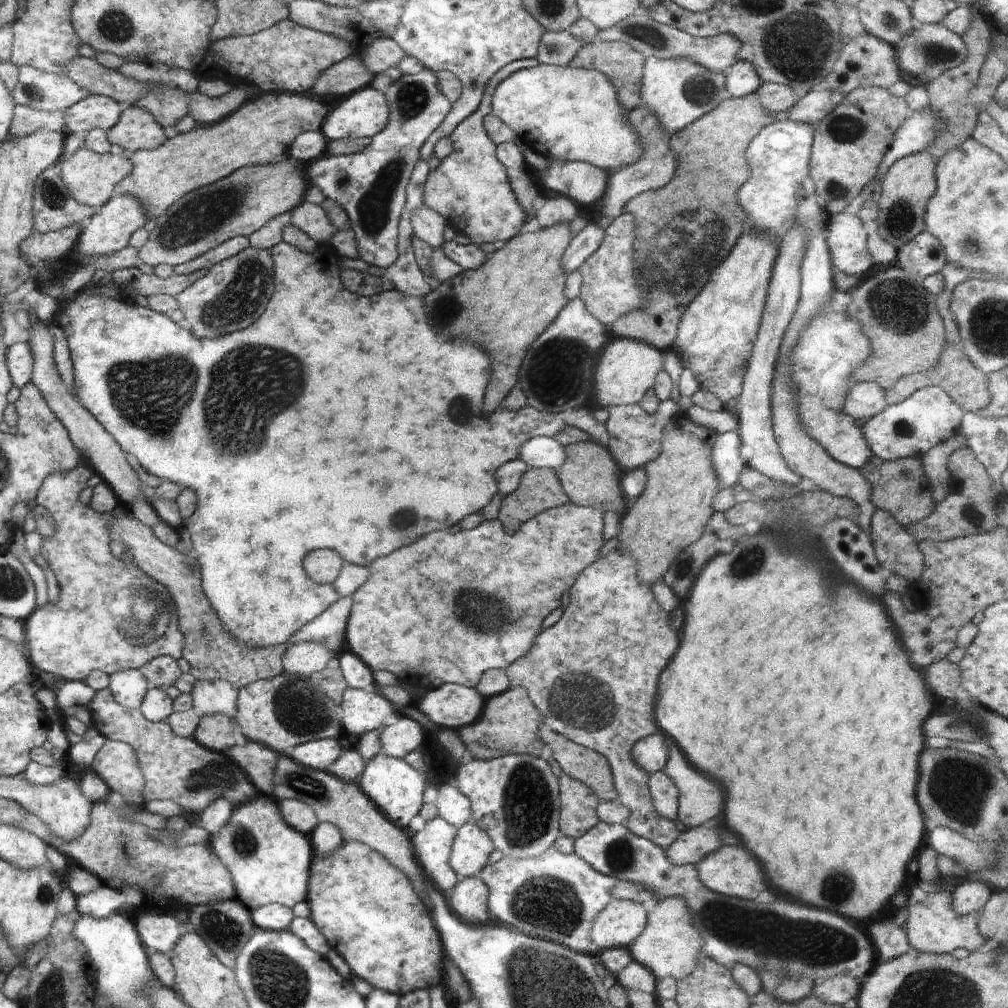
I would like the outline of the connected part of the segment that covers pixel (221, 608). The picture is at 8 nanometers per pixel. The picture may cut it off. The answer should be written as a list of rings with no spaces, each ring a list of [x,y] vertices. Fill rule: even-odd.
[[[280,241],[280,242],[279,242],[279,243],[278,243],[278,244],[275,244],[275,245],[274,245],[274,246],[273,246],[273,247],[272,247],[272,248],[271,248],[271,259],[272,259],[272,262],[273,262],[273,263],[274,263],[274,266],[273,266],[273,277],[274,277],[274,288],[273,288],[273,293],[272,293],[272,294],[271,294],[271,297],[270,297],[270,300],[269,300],[269,301],[268,301],[268,304],[267,304],[267,307],[266,307],[266,310],[265,310],[265,311],[264,311],[264,314],[262,314],[262,316],[260,316],[260,318],[258,318],[258,320],[256,320],[256,322],[254,322],[254,324],[252,324],[252,326],[248,326],[248,328],[246,328],[246,330],[244,330],[244,334],[242,334],[242,331],[236,331],[236,332],[233,332],[233,333],[230,333],[230,334],[229,334],[229,335],[228,335],[228,340],[226,340],[226,335],[224,335],[224,336],[221,336],[221,337],[218,337],[218,338],[217,338],[217,339],[199,339],[199,338],[196,338],[196,337],[195,337],[195,336],[194,336],[194,335],[193,335],[193,334],[192,334],[192,333],[191,333],[191,332],[190,332],[190,331],[189,331],[189,330],[188,330],[188,331],[187,331],[187,330],[186,330],[186,329],[182,329],[182,328],[181,328],[181,326],[180,326],[180,325],[177,325],[177,324],[176,324],[176,323],[175,323],[175,322],[174,322],[174,321],[173,321],[173,320],[170,320],[170,317],[169,317],[169,316],[168,316],[168,315],[166,315],[166,314],[162,314],[162,313],[159,313],[159,312],[156,312],[156,311],[155,311],[155,310],[152,310],[152,308],[150,308],[150,307],[149,307],[149,306],[147,306],[147,305],[143,305],[143,306],[139,306],[139,305],[137,305],[137,304],[127,304],[127,303],[126,303],[126,302],[123,302],[123,301],[122,301],[122,300],[121,300],[121,299],[116,299],[116,298],[112,298],[112,297],[110,297],[110,296],[103,296],[103,295],[102,295],[102,294],[95,294],[95,293],[92,293],[92,291],[91,291],[91,290],[90,290],[90,289],[87,289],[87,286],[86,286],[86,288],[84,288],[84,289],[82,289],[82,290],[81,290],[81,291],[78,291],[78,292],[77,292],[77,293],[76,293],[76,294],[75,294],[75,296],[74,296],[74,297],[72,297],[72,298],[71,298],[71,299],[70,299],[70,300],[69,300],[69,301],[67,301],[67,302],[66,302],[66,304],[64,304],[64,306],[61,306],[61,307],[60,307],[60,305],[59,305],[59,303],[58,303],[58,297],[60,297],[60,296],[61,296],[61,295],[62,295],[62,294],[64,294],[64,280],[62,280],[62,279],[59,279],[59,274],[58,274],[58,275],[55,275],[55,276],[54,276],[54,278],[53,278],[53,279],[52,279],[52,280],[51,280],[51,281],[46,281],[46,282],[45,282],[45,283],[44,283],[44,284],[42,284],[42,283],[40,283],[40,282],[37,282],[37,284],[36,284],[36,285],[37,285],[37,290],[38,290],[38,291],[40,291],[40,292],[41,292],[41,293],[42,293],[42,294],[43,294],[43,295],[48,295],[48,296],[49,296],[49,297],[52,297],[52,298],[54,298],[54,299],[56,299],[56,300],[57,300],[57,305],[58,305],[58,306],[59,306],[59,310],[58,310],[58,314],[57,314],[57,315],[56,315],[56,317],[55,317],[55,323],[56,323],[56,324],[57,324],[57,325],[58,325],[58,326],[60,326],[60,327],[61,327],[61,328],[62,328],[62,330],[63,330],[63,331],[64,331],[64,334],[65,334],[65,335],[66,335],[66,336],[65,336],[65,337],[66,337],[66,340],[67,340],[67,341],[68,341],[68,346],[69,346],[69,350],[70,350],[70,357],[71,357],[71,360],[72,360],[72,362],[73,362],[73,374],[74,374],[74,390],[76,390],[76,394],[75,394],[75,395],[74,395],[74,396],[76,396],[76,397],[78,397],[78,398],[79,398],[79,401],[80,401],[80,402],[81,402],[81,403],[82,403],[82,404],[83,404],[83,405],[84,405],[84,406],[85,406],[85,408],[86,408],[86,409],[88,409],[88,412],[90,412],[90,414],[92,414],[92,416],[94,416],[94,418],[96,418],[96,420],[97,420],[97,421],[98,421],[98,422],[100,422],[100,424],[101,424],[101,425],[102,425],[102,426],[103,426],[103,427],[104,427],[104,428],[105,428],[105,429],[106,429],[106,430],[107,430],[107,431],[108,431],[108,432],[109,432],[109,433],[110,433],[110,434],[111,434],[111,435],[112,435],[112,436],[113,436],[113,437],[114,437],[114,440],[116,440],[116,442],[117,442],[117,443],[118,443],[118,444],[119,444],[119,445],[120,445],[120,446],[121,446],[121,447],[122,447],[122,450],[123,450],[123,451],[124,451],[124,452],[125,452],[125,453],[128,453],[128,454],[129,454],[129,455],[132,455],[132,456],[134,456],[134,458],[136,458],[136,460],[135,460],[135,464],[136,464],[136,465],[140,465],[140,466],[141,466],[141,468],[142,468],[142,469],[144,469],[144,470],[146,470],[146,471],[147,471],[147,472],[148,472],[148,473],[150,473],[150,474],[154,474],[154,475],[156,475],[156,476],[158,476],[158,478],[160,478],[160,479],[162,479],[162,478],[164,478],[164,479],[168,479],[168,480],[171,480],[171,481],[172,481],[172,482],[175,482],[175,483],[176,483],[176,484],[179,484],[179,485],[180,485],[180,486],[181,486],[181,488],[186,488],[186,489],[192,489],[192,490],[194,490],[194,492],[195,492],[195,493],[196,493],[196,494],[198,494],[198,498],[197,498],[197,505],[196,505],[196,508],[195,508],[195,511],[194,511],[194,512],[193,512],[193,513],[192,513],[192,516],[189,516],[189,517],[188,517],[188,518],[187,518],[187,519],[186,519],[186,521],[185,521],[185,522],[184,522],[184,525],[185,525],[185,526],[186,526],[186,527],[187,527],[187,528],[188,528],[188,530],[189,530],[189,531],[190,531],[190,536],[191,536],[191,538],[192,538],[192,544],[194,544],[194,552],[196,552],[196,558],[195,558],[195,559],[196,559],[196,560],[197,560],[197,561],[198,561],[198,562],[199,562],[199,565],[200,565],[200,572],[201,572],[201,585],[202,585],[202,588],[203,588],[203,591],[204,591],[204,594],[205,594],[205,596],[206,596],[206,598],[207,598],[207,599],[208,599],[208,600],[209,600],[209,601],[210,601],[210,604],[211,604],[211,605],[212,605],[212,608],[213,608],[213,610],[214,610],[214,611],[216,611],[216,612],[217,612],[217,613],[218,613],[218,616],[219,616],[219,617],[220,617],[220,620],[221,620],[221,621],[222,621],[222,622],[223,622],[223,623],[224,623],[224,624],[225,624],[225,628],[226,628],[226,629],[228,629],[228,630],[229,630],[229,633],[230,633],[230,634],[231,634],[231,635],[232,635],[232,636],[233,636],[233,637],[234,637],[234,638],[235,638],[235,639],[236,639],[236,640],[237,640],[237,642],[238,642],[238,641],[240,641],[240,642],[241,642],[241,643],[242,643],[242,644],[243,644],[243,645],[244,645],[244,646],[246,646],[246,645],[248,645],[248,646],[251,646],[251,647],[258,647],[258,648],[260,648],[260,647],[267,647],[267,646],[274,646],[274,645],[282,645],[282,644],[286,644],[286,643],[287,643],[287,642],[288,642],[288,640],[289,640],[289,639],[290,639],[290,638],[291,638],[291,636],[292,636],[292,635],[293,635],[293,634],[294,634],[294,633],[295,633],[295,632],[296,632],[296,631],[297,631],[297,630],[298,630],[298,629],[299,629],[299,628],[300,628],[300,627],[301,627],[301,626],[302,626],[302,625],[305,625],[305,624],[308,624],[308,623],[309,623],[309,622],[310,622],[310,621],[311,621],[311,620],[314,620],[314,619],[315,619],[315,618],[316,618],[316,617],[317,617],[317,616],[318,616],[318,615],[319,615],[319,614],[322,614],[322,613],[323,613],[323,612],[324,612],[324,611],[325,611],[325,610],[326,610],[326,609],[328,609],[328,607],[330,607],[330,606],[331,606],[331,605],[333,605],[333,604],[334,604],[334,603],[335,603],[335,602],[337,602],[337,601],[338,601],[338,600],[339,600],[339,599],[340,599],[340,596],[339,596],[339,594],[338,594],[338,592],[337,592],[337,591],[336,591],[336,589],[335,589],[335,588],[334,588],[334,583],[333,583],[333,585],[332,585],[332,584],[316,584],[316,583],[314,583],[314,582],[312,582],[312,581],[311,581],[311,580],[310,580],[310,579],[309,579],[309,578],[308,578],[308,577],[307,577],[307,576],[306,576],[306,573],[305,573],[305,571],[304,571],[304,569],[303,569],[303,566],[302,566],[302,562],[303,562],[303,559],[304,559],[304,557],[305,557],[305,555],[306,555],[306,554],[308,554],[308,552],[310,552],[310,551],[313,551],[313,550],[316,550],[316,548],[334,548],[334,550],[336,550],[336,552],[340,552],[340,556],[342,556],[342,558],[344,558],[344,560],[346,560],[346,562],[348,562],[348,563],[356,563],[356,564],[357,564],[357,565],[367,565],[367,566],[368,566],[368,564],[369,564],[369,563],[370,563],[370,562],[372,562],[372,560],[374,560],[374,558],[376,558],[376,556],[386,556],[386,554],[390,554],[390,552],[394,552],[394,550],[396,550],[396,548],[400,548],[400,546],[408,546],[408,544],[412,544],[412,542],[416,542],[416,540],[418,540],[418,538],[420,538],[420,536],[424,536],[424,534],[428,534],[428,532],[432,532],[432,530],[448,530],[448,528],[450,528],[450,526],[454,526],[454,524],[458,524],[458,522],[460,522],[460,520],[462,520],[462,518],[464,518],[464,516],[468,516],[468,514],[474,514],[474,512],[478,512],[478,510],[482,510],[482,508],[484,508],[484,506],[486,506],[486,505],[487,505],[487,504],[490,504],[490,502],[492,502],[492,498],[494,498],[494,496],[496,496],[496,493],[498,493],[498,492],[499,492],[499,488],[498,488],[498,485],[497,485],[497,480],[496,480],[496,477],[495,477],[495,472],[496,472],[496,470],[498,470],[498,469],[499,469],[499,468],[500,468],[500,467],[501,467],[501,466],[502,466],[502,465],[503,465],[503,464],[506,464],[506,462],[508,462],[508,461],[511,461],[511,460],[514,460],[514,459],[515,459],[515,458],[518,458],[518,457],[519,457],[519,455],[520,455],[520,454],[521,454],[521,452],[520,452],[520,449],[521,449],[521,446],[522,446],[522,445],[523,445],[523,443],[525,443],[525,442],[526,442],[526,441],[527,441],[527,440],[528,440],[528,439],[531,439],[531,438],[534,438],[534,437],[550,437],[550,438],[553,438],[553,439],[554,439],[554,438],[555,438],[555,437],[557,437],[557,436],[558,436],[558,435],[559,435],[559,434],[560,434],[560,433],[561,433],[561,432],[562,432],[562,431],[564,431],[564,430],[565,430],[565,429],[566,429],[566,428],[567,428],[567,427],[574,427],[574,428],[577,428],[577,430],[578,430],[578,432],[579,432],[579,431],[584,431],[584,432],[587,432],[587,433],[588,433],[588,434],[589,434],[589,435],[590,435],[590,436],[591,436],[591,438],[594,438],[594,442],[596,442],[596,443],[600,443],[600,444],[602,444],[602,445],[604,445],[604,446],[606,446],[606,447],[607,447],[607,449],[608,449],[608,450],[609,450],[609,453],[610,453],[610,454],[611,454],[611,455],[612,455],[612,456],[613,456],[613,457],[614,457],[614,458],[615,458],[615,461],[616,461],[616,462],[617,462],[617,463],[618,463],[618,464],[619,464],[619,467],[620,467],[620,468],[621,468],[621,470],[622,470],[622,475],[624,475],[624,474],[625,474],[625,473],[626,473],[626,472],[628,472],[628,470],[630,470],[630,469],[635,469],[635,468],[640,468],[640,467],[642,467],[642,468],[644,468],[644,466],[645,466],[645,464],[646,464],[646,463],[647,463],[647,462],[648,462],[648,461],[651,461],[651,460],[654,460],[654,459],[655,459],[655,458],[656,458],[656,457],[657,457],[657,456],[658,456],[658,455],[659,455],[659,454],[660,454],[660,453],[661,453],[661,446],[662,446],[662,437],[663,437],[663,428],[664,428],[664,427],[665,427],[665,424],[666,424],[666,422],[668,422],[668,421],[669,421],[669,418],[670,418],[670,417],[672,417],[672,416],[673,416],[673,415],[674,415],[674,414],[677,414],[677,413],[678,413],[678,412],[681,412],[681,410],[680,410],[680,408],[679,408],[679,406],[678,406],[678,405],[677,405],[677,403],[675,403],[675,402],[674,402],[674,401],[672,401],[672,399],[666,399],[666,400],[663,400],[663,401],[661,401],[661,402],[660,402],[660,404],[659,404],[659,409],[658,409],[658,410],[656,410],[656,412],[655,412],[655,413],[654,413],[654,414],[648,414],[648,412],[646,412],[646,411],[645,411],[645,410],[644,410],[644,409],[643,409],[643,408],[642,408],[642,407],[641,407],[641,406],[640,406],[640,405],[639,405],[639,403],[636,403],[636,404],[633,404],[633,405],[614,405],[614,406],[609,406],[609,407],[608,407],[608,408],[607,408],[607,410],[608,410],[608,412],[609,412],[609,418],[608,418],[608,420],[607,420],[607,421],[606,421],[606,422],[605,422],[605,423],[600,423],[600,422],[598,422],[598,421],[596,421],[596,419],[594,419],[594,417],[593,417],[593,413],[591,413],[591,412],[590,412],[590,411],[588,411],[588,410],[587,410],[587,409],[586,409],[586,408],[585,408],[585,407],[584,407],[584,408],[578,408],[578,409],[577,409],[577,410],[576,410],[576,409],[572,409],[572,410],[569,410],[569,411],[564,411],[564,412],[561,412],[561,413],[556,413],[556,414],[552,414],[552,413],[545,413],[545,412],[542,412],[542,411],[541,411],[541,410],[538,410],[538,409],[534,409],[534,408],[532,408],[532,407],[529,407],[529,406],[528,406],[528,405],[526,405],[526,406],[523,406],[523,407],[522,407],[522,408],[521,408],[521,409],[520,409],[520,410],[515,410],[515,411],[509,411],[509,410],[506,410],[506,409],[503,409],[503,408],[502,408],[502,407],[498,407],[498,408],[497,408],[497,409],[496,409],[496,410],[495,410],[495,411],[494,411],[494,412],[491,412],[491,413],[490,413],[490,414],[488,414],[488,416],[486,416],[486,414],[484,414],[484,412],[482,412],[482,398],[484,398],[484,392],[486,392],[486,390],[487,390],[487,386],[488,386],[488,385],[489,385],[489,378],[490,378],[490,377],[491,377],[491,364],[490,364],[490,361],[489,361],[489,356],[488,356],[488,355],[487,355],[487,354],[486,354],[486,353],[485,353],[485,350],[484,350],[484,349],[483,349],[483,348],[482,348],[482,347],[481,347],[481,346],[480,346],[480,345],[477,345],[477,344],[476,344],[476,343],[475,343],[475,342],[474,342],[474,341],[462,341],[462,342],[460,342],[460,339],[458,339],[458,340],[456,340],[456,339],[454,339],[454,342],[452,342],[452,339],[450,339],[450,340],[448,340],[448,342],[444,342],[444,340],[442,340],[442,338],[440,338],[440,336],[438,336],[438,333],[437,333],[437,332],[434,332],[434,330],[432,330],[432,328],[430,328],[430,326],[428,326],[428,322],[426,322],[426,307],[425,307],[425,302],[424,302],[424,299],[423,299],[423,297],[411,297],[411,296],[408,296],[408,295],[407,295],[407,294],[404,294],[404,293],[403,293],[403,292],[400,292],[400,291],[399,291],[399,290],[398,290],[398,289],[396,289],[396,288],[394,288],[394,289],[392,289],[392,290],[389,290],[389,291],[385,291],[385,292],[382,292],[382,293],[381,293],[381,294],[377,294],[377,295],[376,295],[376,296],[372,296],[372,298],[362,298],[362,296],[356,296],[356,294],[352,294],[352,292],[348,292],[348,290],[346,290],[346,288],[344,288],[344,286],[342,286],[342,282],[340,282],[340,278],[341,278],[341,270],[342,270],[342,267],[341,267],[341,266],[340,266],[340,261],[341,261],[341,260],[340,260],[340,259],[341,259],[341,258],[340,258],[340,257],[339,257],[339,256],[338,256],[338,254],[337,254],[337,253],[336,253],[336,252],[333,252],[333,251],[332,251],[332,248],[331,248],[331,246],[330,246],[330,245],[328,245],[328,244],[327,244],[327,243],[319,243],[319,244],[317,244],[317,248],[316,248],[316,252],[314,252],[314,253],[307,253],[307,252],[304,252],[304,251],[301,251],[301,250],[300,250],[300,249],[299,249],[299,248],[298,248],[298,247],[295,247],[295,246],[292,246],[292,245],[291,245],[291,244],[288,244],[288,243],[287,243],[287,242],[284,242],[284,241]],[[242,346],[244,346],[244,378],[246,378],[246,380],[242,380]],[[366,474],[368,474],[368,478],[370,478],[370,480],[372,480],[372,482],[370,482],[370,492],[368,492],[368,490],[362,490],[362,492],[360,492],[360,494],[354,494],[354,492],[352,492],[352,496],[350,496],[350,492],[348,492],[348,488],[352,488],[352,486],[350,486],[350,484],[352,484],[352,482],[354,482],[354,488],[358,488],[358,484],[362,484],[362,486],[360,486],[360,488],[366,488],[366,480],[364,480],[364,478],[366,478]]]

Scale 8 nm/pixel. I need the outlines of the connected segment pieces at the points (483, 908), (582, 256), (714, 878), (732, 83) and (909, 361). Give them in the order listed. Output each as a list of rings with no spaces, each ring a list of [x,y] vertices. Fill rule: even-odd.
[[[478,877],[460,879],[450,890],[449,906],[454,908],[458,917],[475,925],[484,925],[491,916],[488,910],[488,887]]]
[[[588,223],[588,225],[572,237],[570,244],[566,247],[562,257],[567,274],[579,268],[579,266],[602,244],[605,229],[598,223]]]
[[[724,845],[715,853],[702,859],[695,867],[701,881],[710,890],[729,897],[753,901],[754,898],[758,898],[758,894],[762,890],[768,888],[768,884],[764,880],[764,870],[760,868],[760,864],[756,862],[756,858],[752,858],[752,854],[748,854],[748,850],[744,850],[740,846]]]
[[[740,59],[728,69],[725,83],[732,97],[743,97],[755,93],[762,80],[753,62]]]
[[[891,265],[874,273],[872,278],[851,292],[853,300],[848,304],[846,314],[856,317],[864,326],[864,334],[869,341],[872,340],[872,354],[852,374],[851,384],[854,380],[870,380],[888,390],[898,378],[932,370],[932,366],[936,366],[945,351],[946,331],[936,307],[936,296],[928,292],[922,283],[914,280],[902,267]]]

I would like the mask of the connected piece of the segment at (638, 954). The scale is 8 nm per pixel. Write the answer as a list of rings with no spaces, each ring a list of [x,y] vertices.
[[[671,896],[650,900],[643,907],[647,912],[647,923],[629,948],[631,957],[649,968],[656,983],[666,977],[684,978],[698,966],[703,950],[703,936],[695,929],[688,903],[684,897]]]

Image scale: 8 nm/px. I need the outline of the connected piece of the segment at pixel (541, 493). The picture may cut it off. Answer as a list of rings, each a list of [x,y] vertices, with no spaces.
[[[530,467],[521,476],[518,488],[503,498],[497,518],[508,534],[514,534],[522,523],[530,520],[533,516],[568,502],[570,502],[569,496],[564,492],[555,470],[546,467]]]

